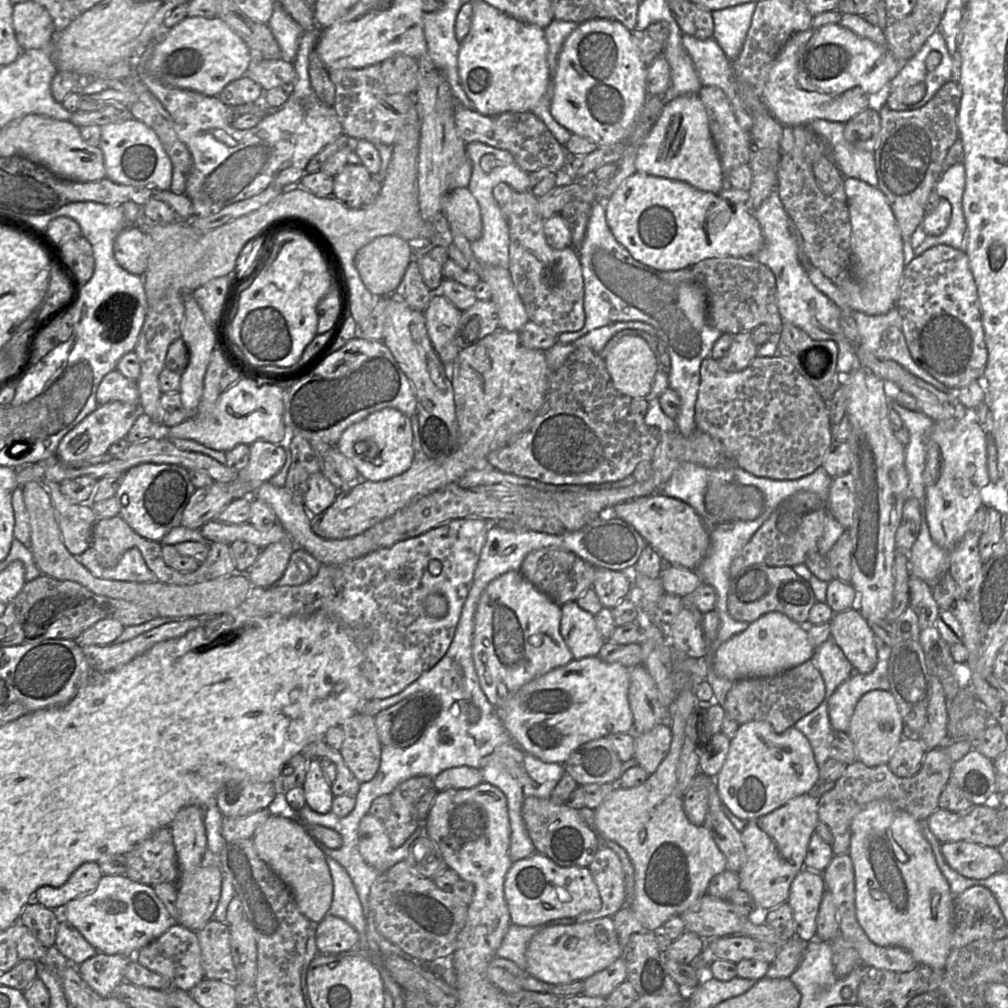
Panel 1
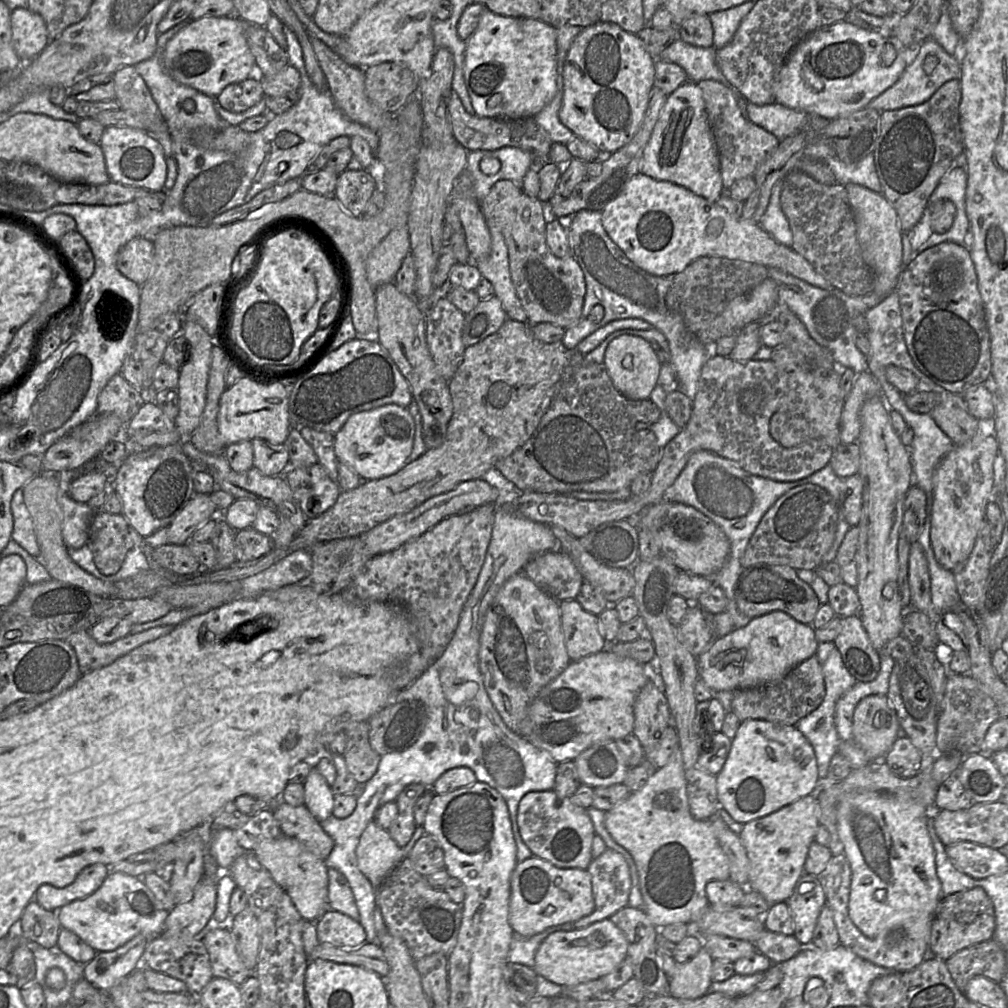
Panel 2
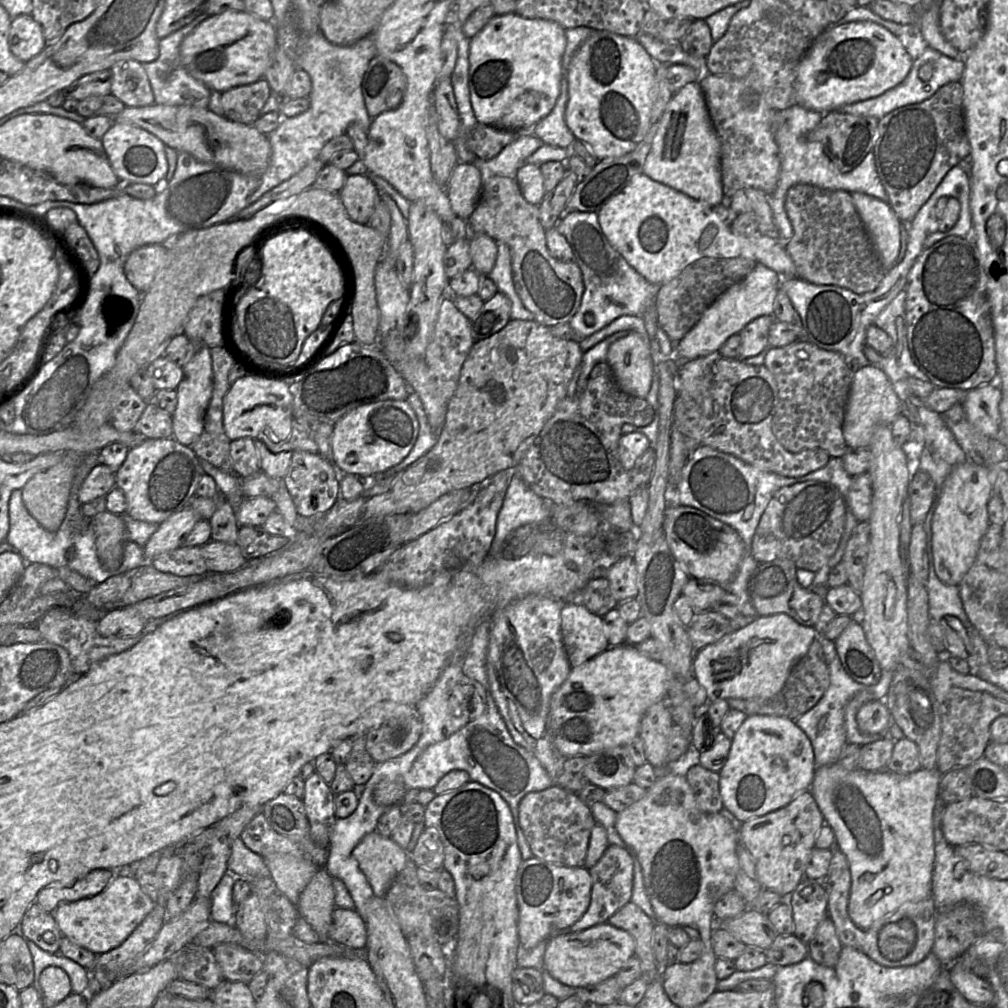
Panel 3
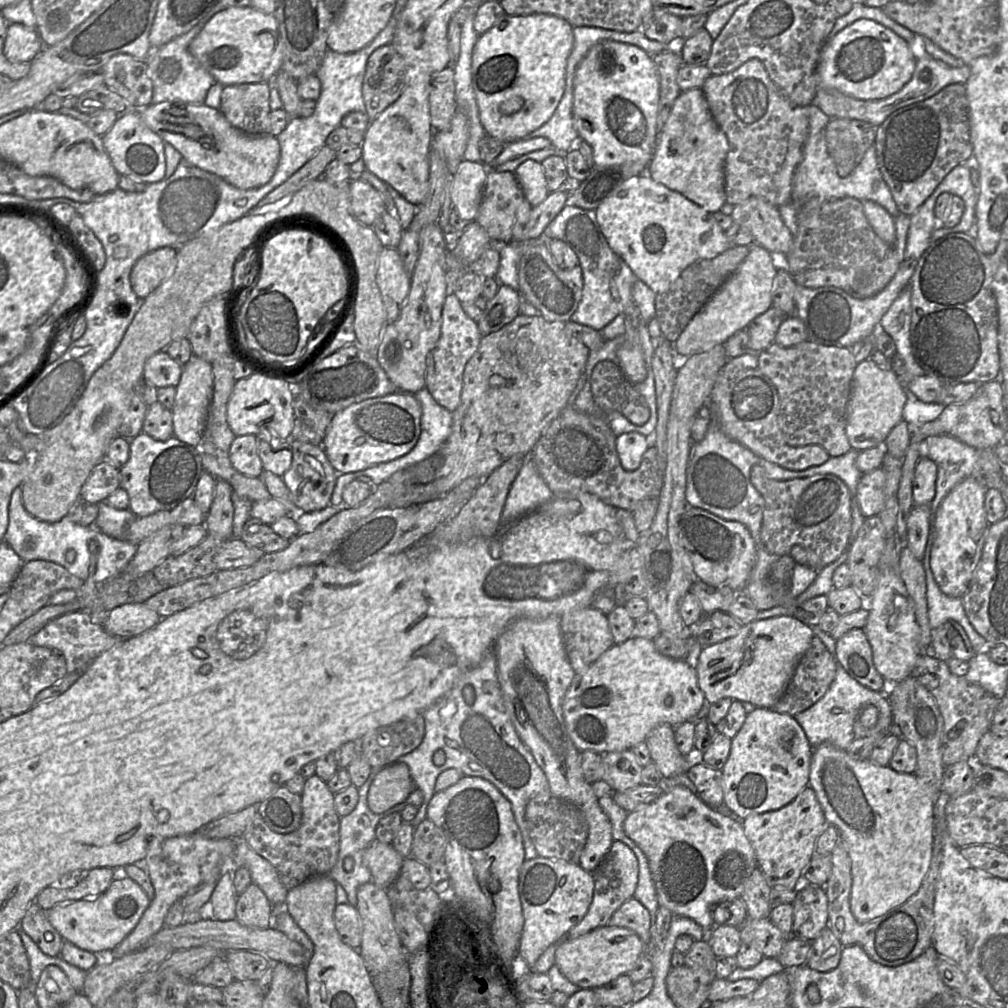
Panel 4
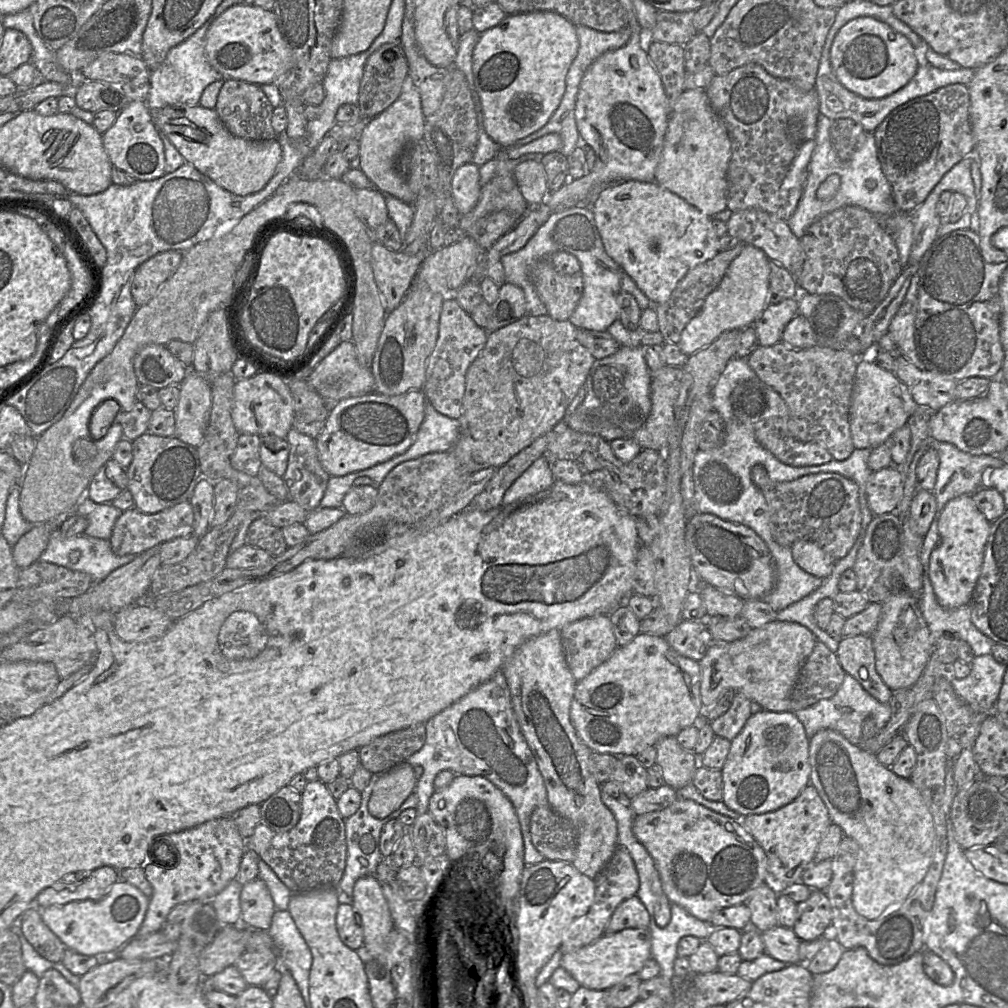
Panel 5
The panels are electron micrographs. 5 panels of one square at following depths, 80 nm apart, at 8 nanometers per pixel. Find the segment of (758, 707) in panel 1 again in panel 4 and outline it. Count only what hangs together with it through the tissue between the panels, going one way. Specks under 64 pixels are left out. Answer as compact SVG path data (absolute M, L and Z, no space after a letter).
M814 636L785 693L771 709L795 716L814 705L828 691L836 676L837 664L835 656Z

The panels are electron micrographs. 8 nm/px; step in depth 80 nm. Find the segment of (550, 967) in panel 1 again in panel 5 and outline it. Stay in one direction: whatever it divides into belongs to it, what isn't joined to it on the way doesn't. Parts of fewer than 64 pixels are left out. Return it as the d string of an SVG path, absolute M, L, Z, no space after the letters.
M627 928L613 934L604 934L593 943L566 953L560 966L578 981L580 986L592 990L607 990L629 975L637 974L651 957L651 935L648 928Z

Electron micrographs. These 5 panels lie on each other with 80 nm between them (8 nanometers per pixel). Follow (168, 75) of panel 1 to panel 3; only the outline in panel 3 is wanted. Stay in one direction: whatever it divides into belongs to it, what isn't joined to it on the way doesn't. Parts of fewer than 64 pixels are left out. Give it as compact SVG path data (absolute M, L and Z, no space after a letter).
M226 11L217 15L210 16L201 22L189 35L187 35L180 45L180 55L183 65L194 78L203 82L207 87L209 87L211 91L219 91L222 93L235 86L251 84L260 79L263 79L277 48L277 32L273 21L260 19L247 11Z

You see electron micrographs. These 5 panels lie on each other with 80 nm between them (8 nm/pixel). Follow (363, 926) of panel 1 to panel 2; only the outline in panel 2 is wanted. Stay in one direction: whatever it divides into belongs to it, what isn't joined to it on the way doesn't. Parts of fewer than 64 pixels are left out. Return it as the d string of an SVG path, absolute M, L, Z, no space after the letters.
M328 868L329 908L360 921L359 910L347 878L338 870Z

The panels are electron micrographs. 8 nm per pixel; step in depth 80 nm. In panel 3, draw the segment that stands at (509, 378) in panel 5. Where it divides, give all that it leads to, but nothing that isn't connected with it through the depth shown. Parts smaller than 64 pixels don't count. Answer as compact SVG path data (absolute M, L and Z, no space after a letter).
M510 320L499 332L488 338L475 342L462 366L456 391L448 401L446 420L442 429L438 433L437 443L425 455L396 474L384 476L378 479L362 478L364 480L365 489L355 500L345 500L340 497L339 492L339 496L335 504L329 511L316 519L312 525L311 533L309 534L331 538L371 518L391 514L415 514L449 492L461 488L469 488L473 485L481 485L483 481L489 479L501 470L514 469L522 460L533 441L539 435L545 423L551 418L557 405L567 396L569 383L576 369L581 364L583 355L584 352L582 351L579 342L557 338L551 333L548 326L545 326L535 320Z

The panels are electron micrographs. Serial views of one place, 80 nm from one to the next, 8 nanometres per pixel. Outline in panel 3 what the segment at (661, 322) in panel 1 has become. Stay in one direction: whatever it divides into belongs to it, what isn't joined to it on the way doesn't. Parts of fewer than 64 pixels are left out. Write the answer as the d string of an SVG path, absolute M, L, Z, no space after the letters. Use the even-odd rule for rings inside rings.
M565 212L555 227L569 242L583 275L585 289L581 305L569 322L579 339L591 336L620 316L642 316L654 306L660 286L649 283L611 246L599 224L598 213ZM587 313L595 317L592 326L585 323Z

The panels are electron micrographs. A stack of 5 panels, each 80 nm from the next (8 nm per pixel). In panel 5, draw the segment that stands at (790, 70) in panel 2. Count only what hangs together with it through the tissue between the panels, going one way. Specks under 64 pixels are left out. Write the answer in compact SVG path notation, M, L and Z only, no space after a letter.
M868 16L854 18L838 31L830 49L830 61L838 81L864 98L883 98L896 92L914 77L919 67L911 42L888 24Z

